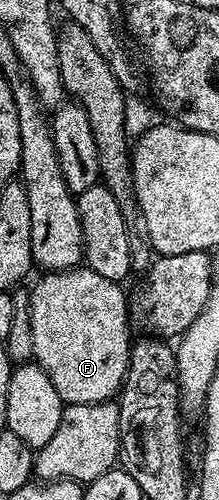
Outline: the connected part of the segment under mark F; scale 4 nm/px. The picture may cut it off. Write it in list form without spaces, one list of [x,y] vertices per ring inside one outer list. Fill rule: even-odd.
[[[85,267],[41,275],[28,289],[33,360],[52,379],[52,387],[66,405],[113,398],[126,379],[132,344],[128,297],[122,294],[123,286]]]

